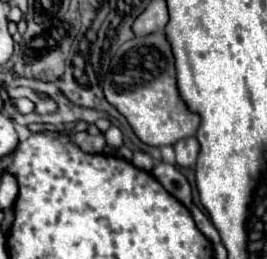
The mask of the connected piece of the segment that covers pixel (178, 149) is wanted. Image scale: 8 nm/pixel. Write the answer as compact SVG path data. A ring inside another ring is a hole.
M189 136L189 138L183 138L175 144L175 154L177 154L177 164L183 166L183 168L189 168L189 166L195 166L195 160L197 160L197 154L199 154L199 142L195 136Z

